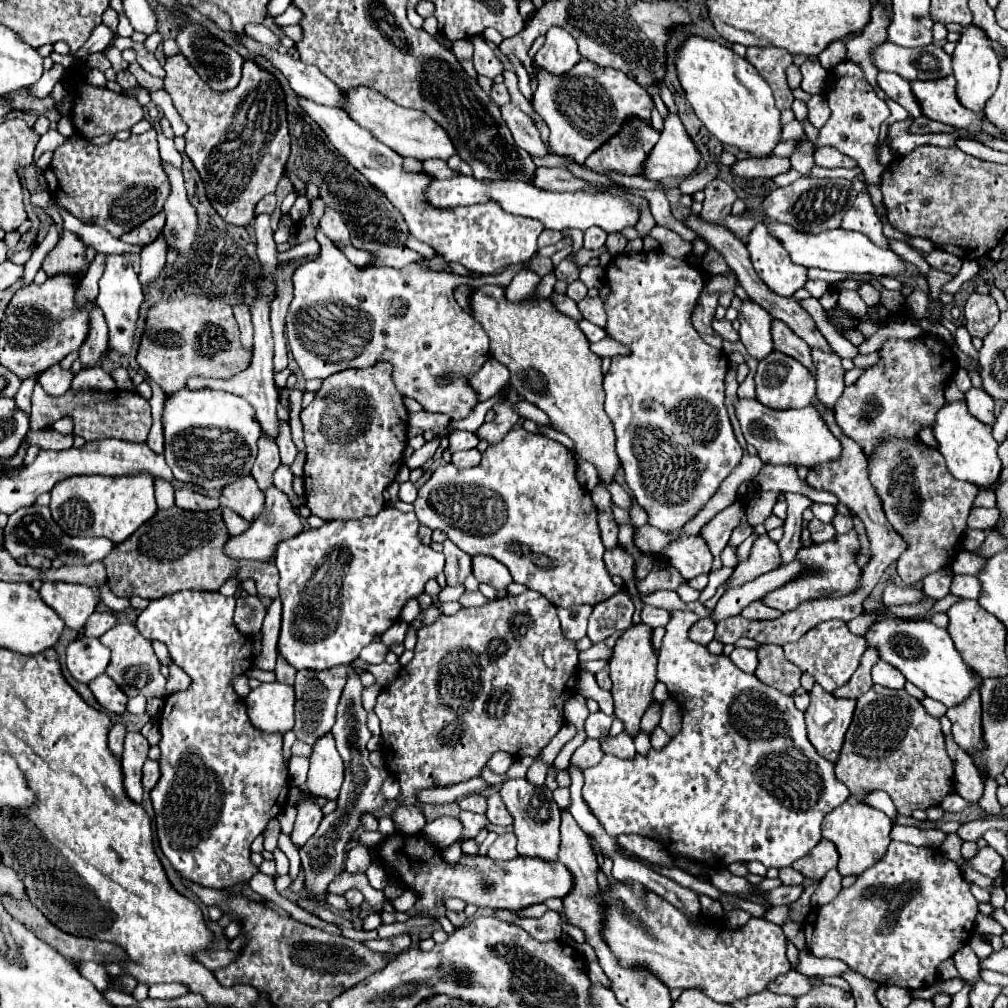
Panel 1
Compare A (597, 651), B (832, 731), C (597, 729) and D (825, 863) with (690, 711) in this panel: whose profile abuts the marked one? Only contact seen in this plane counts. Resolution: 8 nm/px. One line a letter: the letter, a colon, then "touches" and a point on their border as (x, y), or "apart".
A: apart
B: touches (812, 743)
C: apart
D: touches (807, 853)

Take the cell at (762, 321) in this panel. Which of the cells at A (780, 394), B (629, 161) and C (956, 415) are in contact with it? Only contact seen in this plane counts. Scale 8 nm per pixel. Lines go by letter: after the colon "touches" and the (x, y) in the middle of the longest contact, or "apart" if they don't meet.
A: touches (765, 356)
B: apart
C: apart

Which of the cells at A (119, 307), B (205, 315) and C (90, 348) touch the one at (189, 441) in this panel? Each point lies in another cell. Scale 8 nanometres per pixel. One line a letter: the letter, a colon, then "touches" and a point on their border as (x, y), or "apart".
A: apart
B: touches (176, 391)
C: apart

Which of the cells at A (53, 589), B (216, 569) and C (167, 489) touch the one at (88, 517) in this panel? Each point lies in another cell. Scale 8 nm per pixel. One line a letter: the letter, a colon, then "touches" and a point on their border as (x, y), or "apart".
A: apart
B: touches (138, 527)
C: touches (154, 494)

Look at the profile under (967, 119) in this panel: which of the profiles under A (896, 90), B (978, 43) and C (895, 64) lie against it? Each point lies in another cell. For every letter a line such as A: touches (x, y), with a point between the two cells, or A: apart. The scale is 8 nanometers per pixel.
A: touches (916, 98)
B: touches (960, 99)
C: touches (931, 79)

